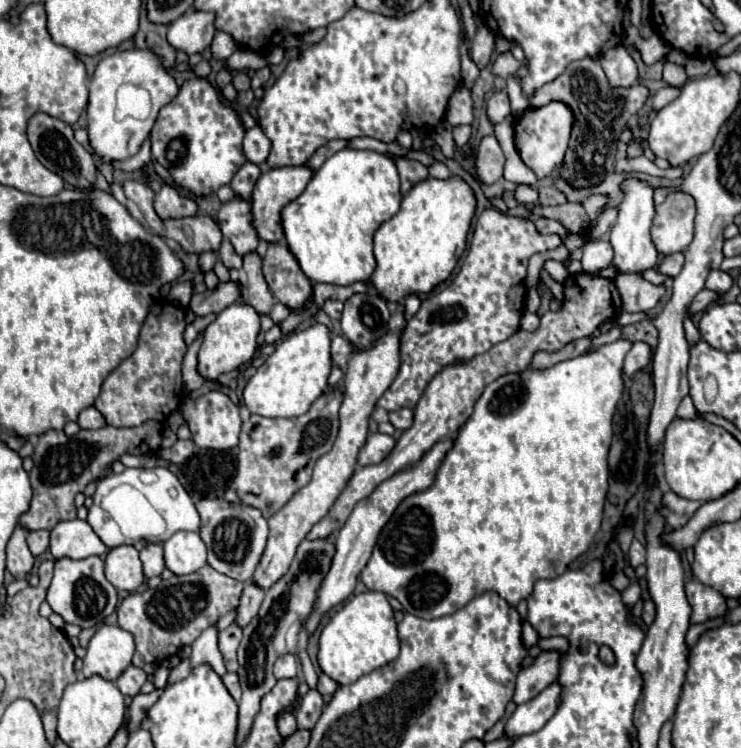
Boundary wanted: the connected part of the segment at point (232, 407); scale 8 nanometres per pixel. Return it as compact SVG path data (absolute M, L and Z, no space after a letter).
M211 391L211 393L197 397L197 399L187 397L179 405L179 411L181 411L181 417L185 419L187 427L191 429L191 435L193 435L193 441L197 447L227 451L227 449L233 449L237 445L239 431L241 431L239 407L223 391Z

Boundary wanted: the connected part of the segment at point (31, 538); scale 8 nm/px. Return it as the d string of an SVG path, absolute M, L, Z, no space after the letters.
M29 531L27 545L35 557L41 557L49 547L49 531Z

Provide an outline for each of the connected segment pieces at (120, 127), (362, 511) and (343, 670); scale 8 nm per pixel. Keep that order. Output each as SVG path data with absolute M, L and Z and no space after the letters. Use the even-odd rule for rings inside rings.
M123 49L113 55L103 57L89 83L89 105L87 105L87 123L89 123L87 131L89 131L89 139L91 139L95 153L107 163L113 159L129 159L129 157L137 155L141 143L149 135L149 129L153 127L153 121L157 119L159 109L165 107L177 95L177 89L179 87L171 75L171 71L165 69L161 59L149 49ZM123 83L139 83L139 85L147 87L147 91L151 93L153 109L145 121L133 121L133 119L115 121L115 117L113 117L115 91Z
M451 439L439 441L437 445L433 445L433 449L417 465L413 465L413 469L405 469L401 473L395 473L389 481L383 481L369 497L365 497L363 501L359 501L355 505L355 509L347 517L345 525L337 533L335 555L331 559L331 567L329 567L325 579L321 581L321 587L319 587L317 599L315 599L315 607L313 607L311 615L305 619L305 637L309 637L317 629L317 625L321 623L321 619L325 617L325 613L329 609L343 603L353 593L357 577L359 577L361 569L367 565L381 529L385 527L385 523L389 521L389 517L393 515L397 505L405 497L409 497L409 493L417 493L417 489L425 489L425 485L429 485L429 481L433 481L433 469L437 469L437 461L441 461L441 457L445 457L445 449L449 449L449 441Z
M365 591L353 595L325 625L319 637L319 667L339 685L355 683L359 677L391 663L399 655L399 637L393 609L385 593Z

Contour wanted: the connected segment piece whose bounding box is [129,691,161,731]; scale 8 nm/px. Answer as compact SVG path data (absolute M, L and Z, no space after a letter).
M151 691L149 695L141 695L141 693L139 693L137 697L133 697L133 703L131 703L131 707L129 707L129 717L131 717L131 721L129 721L129 731L137 731L137 729L141 727L141 721L145 719L147 709L157 701L159 693L161 693L161 691Z

